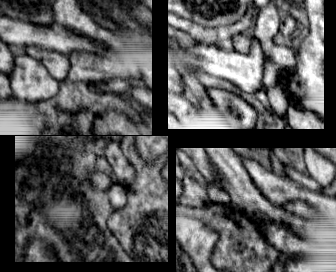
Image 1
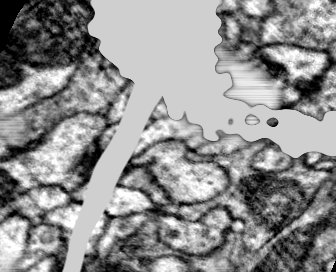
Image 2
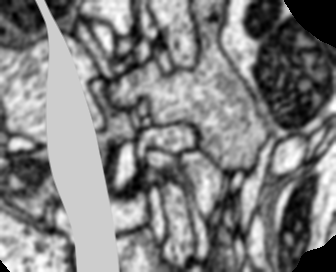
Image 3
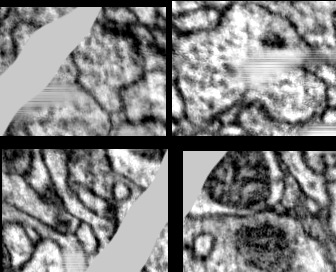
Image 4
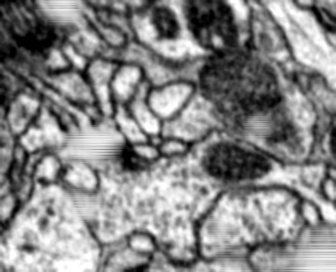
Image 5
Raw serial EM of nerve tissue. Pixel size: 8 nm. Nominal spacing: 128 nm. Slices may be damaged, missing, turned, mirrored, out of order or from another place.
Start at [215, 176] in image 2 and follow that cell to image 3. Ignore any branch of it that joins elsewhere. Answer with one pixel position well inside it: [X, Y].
[213, 98]

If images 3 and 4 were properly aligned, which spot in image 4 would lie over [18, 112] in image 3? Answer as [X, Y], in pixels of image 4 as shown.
[92, 84]

